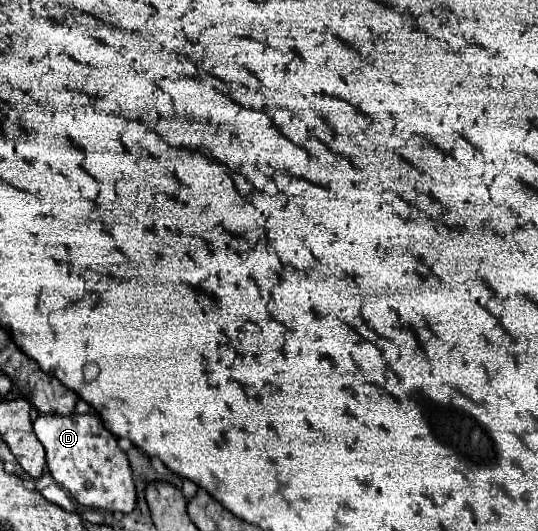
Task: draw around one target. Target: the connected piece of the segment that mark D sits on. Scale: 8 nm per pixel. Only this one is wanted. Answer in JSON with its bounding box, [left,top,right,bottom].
[34,413,136,513]

